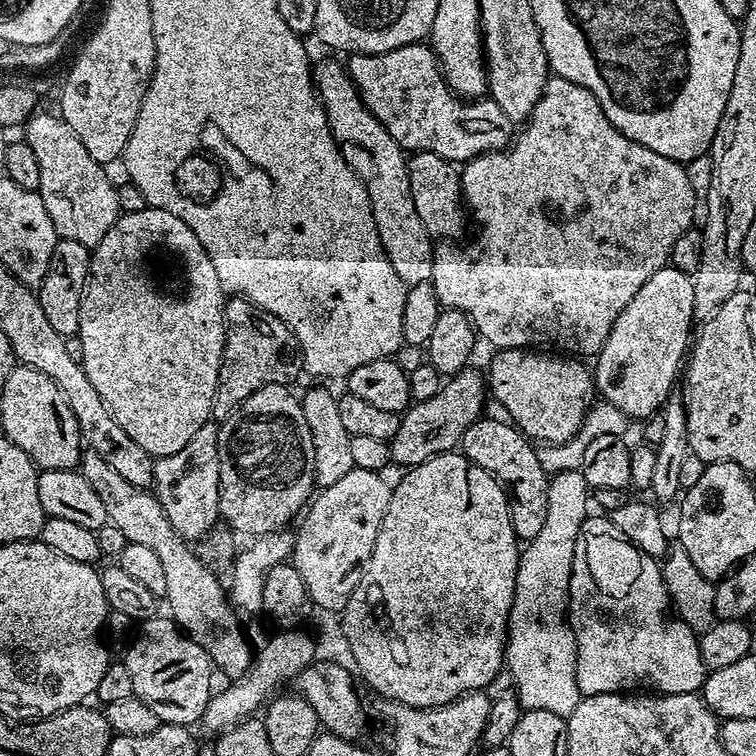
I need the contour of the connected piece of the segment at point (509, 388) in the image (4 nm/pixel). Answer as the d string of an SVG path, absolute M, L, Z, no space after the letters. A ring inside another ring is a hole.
M501 348L486 367L486 384L490 396L505 408L507 419L533 441L545 440L548 446L567 445L575 441L588 407L594 397L594 376L574 358L571 364L560 364L563 355L540 360L543 351L527 348Z

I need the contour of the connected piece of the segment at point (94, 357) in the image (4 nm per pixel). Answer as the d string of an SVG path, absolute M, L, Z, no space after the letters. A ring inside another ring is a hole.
M143 208L137 212L126 212L117 220L116 225L102 238L102 242L97 244L90 252L92 265L88 268L88 284L84 288L82 298L82 310L80 311L80 331L78 337L82 342L82 358L84 373L94 382L94 390L102 398L102 402L110 410L114 422L142 446L154 458L178 454L194 434L206 423L209 423L212 414L212 405L216 402L216 387L218 386L218 374L220 373L220 363L224 357L224 306L226 303L226 293L220 285L218 270L214 270L214 262L210 254L198 242L194 230L182 222L174 214L170 214L161 208Z

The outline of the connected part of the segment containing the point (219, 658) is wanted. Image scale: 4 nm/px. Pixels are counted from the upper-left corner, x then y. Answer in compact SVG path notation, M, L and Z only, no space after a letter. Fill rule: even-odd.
M91 450L83 453L78 471L84 475L86 482L90 482L90 486L94 486L98 498L102 498L106 505L109 521L123 531L127 543L150 546L150 550L162 558L162 570L166 574L166 603L172 607L171 619L191 636L195 644L208 652L208 659L219 671L221 668L230 676L228 678L244 675L253 664L254 648L248 645L247 638L236 625L237 613L230 603L229 593L225 585L224 588L220 585L221 577L200 561L197 549L183 540L174 526L170 526L155 495L149 489L126 482L126 478L122 478L122 474L106 462L106 458Z

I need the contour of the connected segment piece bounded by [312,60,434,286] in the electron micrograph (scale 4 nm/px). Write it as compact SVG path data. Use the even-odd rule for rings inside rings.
M324 60L320 65L315 65L312 68L312 83L316 86L316 94L320 97L320 104L324 107L328 125L332 136L336 139L342 158L346 158L354 174L358 174L362 186L366 186L366 194L372 203L374 226L378 230L378 238L390 266L394 266L394 272L398 274L398 278L402 278L405 286L431 281L434 237L428 233L426 226L422 226L422 218L418 218L418 210L414 210L414 194L410 194L410 174L405 149L401 148L398 142L394 142L386 126L382 126L382 122L378 122L378 118L374 118L374 114L368 112L368 107L364 105L356 83L349 76L347 67L343 63Z

